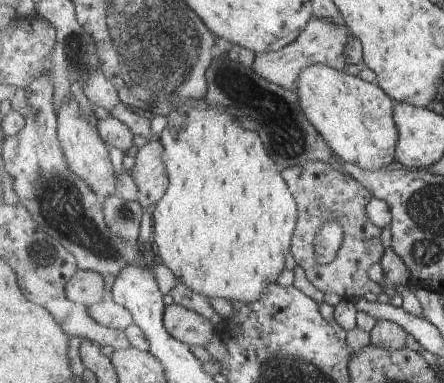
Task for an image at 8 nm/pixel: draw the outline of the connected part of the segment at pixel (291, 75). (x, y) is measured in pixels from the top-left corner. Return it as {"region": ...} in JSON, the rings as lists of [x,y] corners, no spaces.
{"region":[[[313,16],[303,33],[289,45],[277,51],[259,52],[256,54],[253,68],[265,79],[278,86],[295,89],[303,69],[313,64],[327,64],[336,70],[343,71],[347,64],[346,47],[355,37],[346,23],[337,23],[333,20],[321,19]]]}

